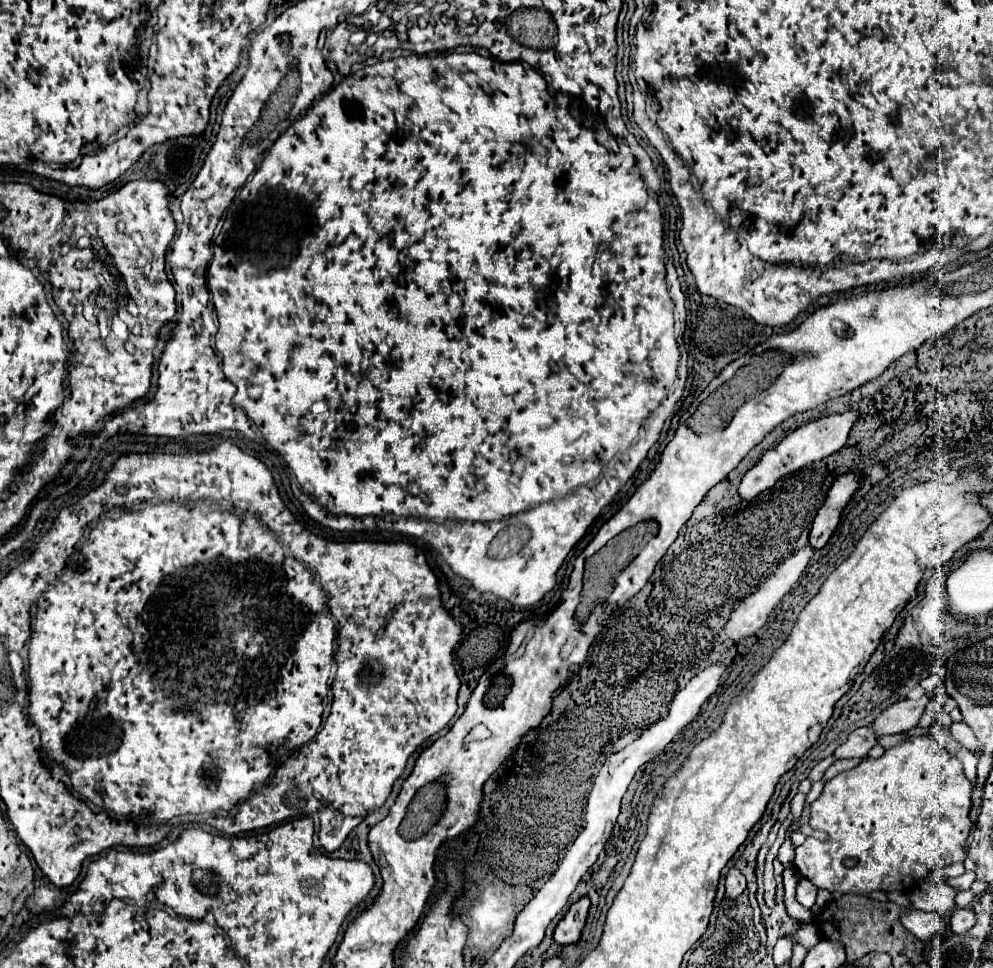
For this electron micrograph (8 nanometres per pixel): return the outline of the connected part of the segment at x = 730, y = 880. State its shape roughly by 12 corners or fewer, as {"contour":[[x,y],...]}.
{"contour":[[737,868],[727,872],[725,894],[737,898],[745,890],[745,876]]}

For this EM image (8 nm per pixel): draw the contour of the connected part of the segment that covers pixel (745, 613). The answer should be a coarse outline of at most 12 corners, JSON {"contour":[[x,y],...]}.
{"contour":[[803,546],[733,610],[725,632],[737,644],[765,626],[815,554]]}

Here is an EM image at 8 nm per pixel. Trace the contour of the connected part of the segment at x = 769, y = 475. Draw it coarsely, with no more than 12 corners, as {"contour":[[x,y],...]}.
{"contour":[[857,412],[787,434],[739,484],[751,502],[783,476],[841,450]]}

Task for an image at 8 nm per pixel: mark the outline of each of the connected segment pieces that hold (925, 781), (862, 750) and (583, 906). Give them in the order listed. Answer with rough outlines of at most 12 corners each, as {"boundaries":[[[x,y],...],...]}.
{"boundaries":[[[933,736],[825,784],[803,878],[861,896],[964,862],[971,786]],[[871,726],[857,728],[835,750],[837,758],[863,758],[877,746]],[[589,898],[569,908],[555,928],[555,942],[579,942],[585,928]]]}

